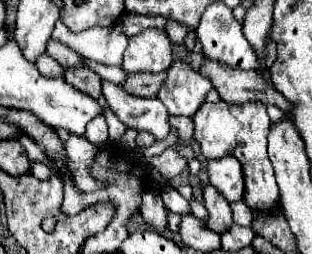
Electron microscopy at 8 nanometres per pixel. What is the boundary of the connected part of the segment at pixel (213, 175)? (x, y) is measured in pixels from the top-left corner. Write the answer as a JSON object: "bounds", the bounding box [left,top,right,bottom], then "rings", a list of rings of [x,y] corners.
{"bounds":[208,156,244,202],"rings":[[[224,156],[218,160],[208,162],[208,176],[210,184],[228,200],[238,202],[244,196],[244,176],[242,166],[236,158]]]}

